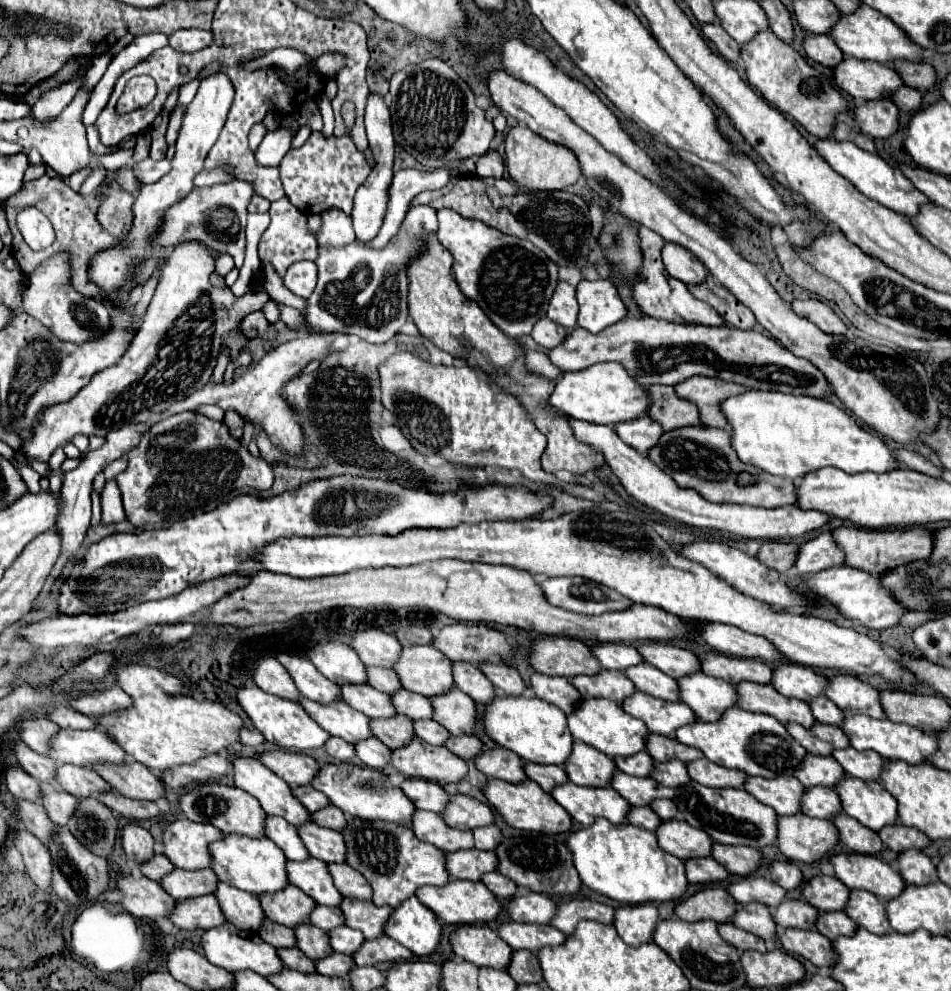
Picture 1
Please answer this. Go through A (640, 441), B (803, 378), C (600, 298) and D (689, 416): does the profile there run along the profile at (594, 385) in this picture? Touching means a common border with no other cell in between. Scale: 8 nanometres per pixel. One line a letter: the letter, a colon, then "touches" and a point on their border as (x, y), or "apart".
A: touches (631, 419)
B: touches (607, 362)
C: apart
D: touches (649, 399)

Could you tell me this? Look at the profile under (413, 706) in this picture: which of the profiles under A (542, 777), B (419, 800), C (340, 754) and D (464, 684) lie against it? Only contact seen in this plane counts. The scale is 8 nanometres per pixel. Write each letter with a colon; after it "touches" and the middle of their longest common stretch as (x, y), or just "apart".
A: apart
B: apart
C: apart
D: apart

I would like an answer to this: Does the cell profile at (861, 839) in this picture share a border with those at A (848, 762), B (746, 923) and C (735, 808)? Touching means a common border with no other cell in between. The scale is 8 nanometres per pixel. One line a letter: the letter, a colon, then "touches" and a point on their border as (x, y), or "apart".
A: apart
B: apart
C: apart

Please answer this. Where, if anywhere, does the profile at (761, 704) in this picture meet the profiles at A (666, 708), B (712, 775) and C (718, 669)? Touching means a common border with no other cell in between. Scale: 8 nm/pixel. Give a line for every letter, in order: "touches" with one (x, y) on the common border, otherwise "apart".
A: apart
B: apart
C: touches (753, 682)

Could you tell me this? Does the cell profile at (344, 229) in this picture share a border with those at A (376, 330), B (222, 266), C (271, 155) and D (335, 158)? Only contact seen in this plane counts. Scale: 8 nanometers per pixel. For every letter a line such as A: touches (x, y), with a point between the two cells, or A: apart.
A: touches (338, 247)
B: apart
C: apart
D: touches (337, 209)

